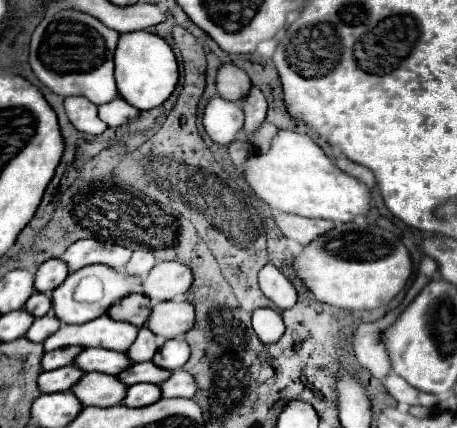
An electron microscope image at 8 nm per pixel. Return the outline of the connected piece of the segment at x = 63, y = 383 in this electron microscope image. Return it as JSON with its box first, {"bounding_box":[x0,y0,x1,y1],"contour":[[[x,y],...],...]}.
{"bounding_box":[37,366,83,394],"contour":[[[63,366],[63,368],[57,368],[57,370],[41,372],[41,376],[37,378],[37,386],[41,388],[43,394],[67,392],[81,376],[83,376],[83,372],[79,368]]]}

